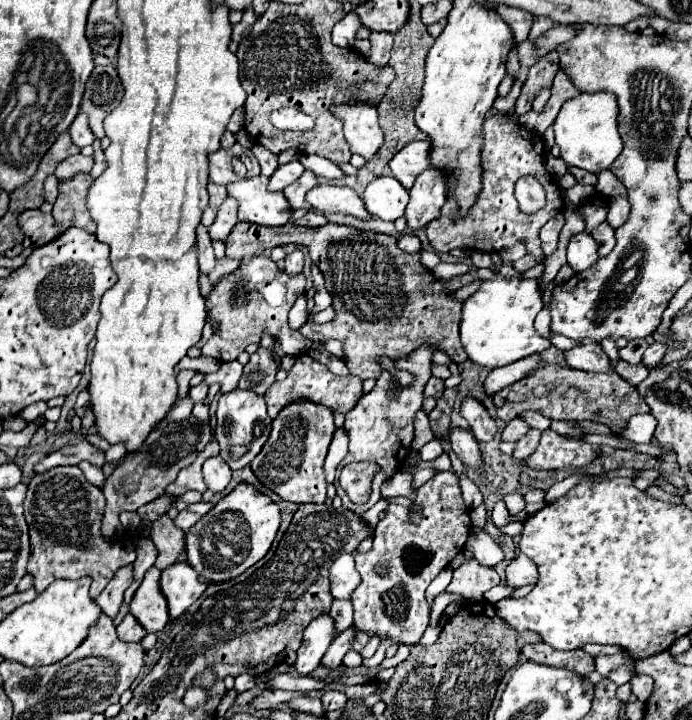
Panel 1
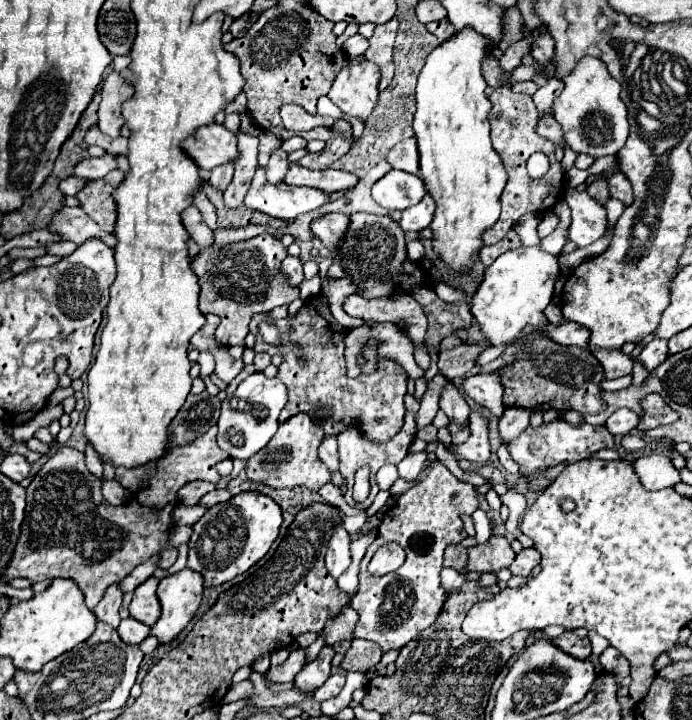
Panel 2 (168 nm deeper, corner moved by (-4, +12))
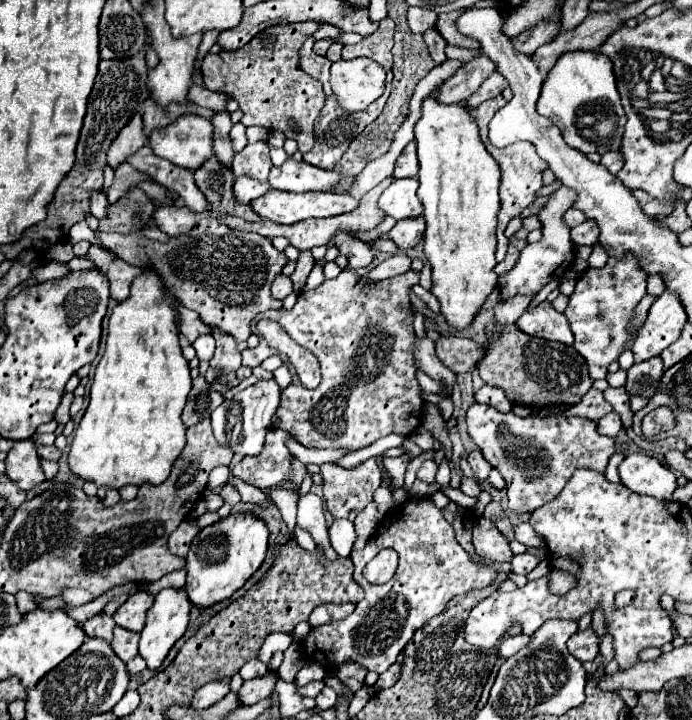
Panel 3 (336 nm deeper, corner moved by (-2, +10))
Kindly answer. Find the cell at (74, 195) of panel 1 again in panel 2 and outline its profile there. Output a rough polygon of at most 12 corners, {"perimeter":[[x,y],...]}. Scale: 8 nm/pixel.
{"perimeter":[[120,168],[106,178],[88,180],[76,194],[80,208],[112,232],[116,206],[112,188],[120,184]]}

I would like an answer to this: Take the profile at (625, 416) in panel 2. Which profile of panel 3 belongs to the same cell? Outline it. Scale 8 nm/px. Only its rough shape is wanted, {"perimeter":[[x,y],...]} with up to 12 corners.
{"perimeter":[[616,412],[602,416],[598,424],[600,434],[612,436],[622,430]]}

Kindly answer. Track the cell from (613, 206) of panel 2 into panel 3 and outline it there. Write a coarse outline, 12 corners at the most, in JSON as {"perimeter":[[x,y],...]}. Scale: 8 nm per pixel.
{"perimeter":[[600,244],[594,246],[588,262],[592,268],[604,268],[608,254]]}

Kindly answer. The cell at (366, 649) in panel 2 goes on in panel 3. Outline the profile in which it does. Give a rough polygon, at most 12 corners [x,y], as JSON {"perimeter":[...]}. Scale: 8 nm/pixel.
{"perimeter":[[342,664],[336,676],[352,692],[364,686],[366,670],[358,664]]}

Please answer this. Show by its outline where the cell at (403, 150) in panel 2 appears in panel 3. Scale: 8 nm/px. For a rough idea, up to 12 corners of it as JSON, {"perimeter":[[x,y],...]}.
{"perimeter":[[416,142],[396,162],[394,178],[416,178]]}

